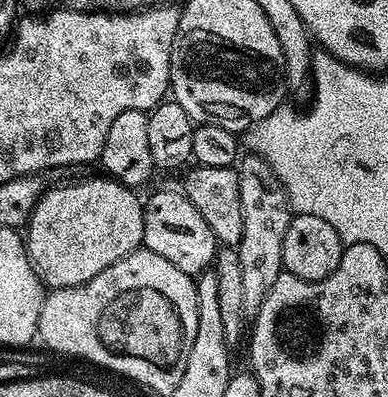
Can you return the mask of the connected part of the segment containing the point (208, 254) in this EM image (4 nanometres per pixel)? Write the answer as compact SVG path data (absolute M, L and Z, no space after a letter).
M177 188L158 189L150 198L145 198L143 211L144 229L142 245L164 255L168 263L176 263L180 271L198 275L213 262L216 256L216 242L204 215L192 207L192 203Z

